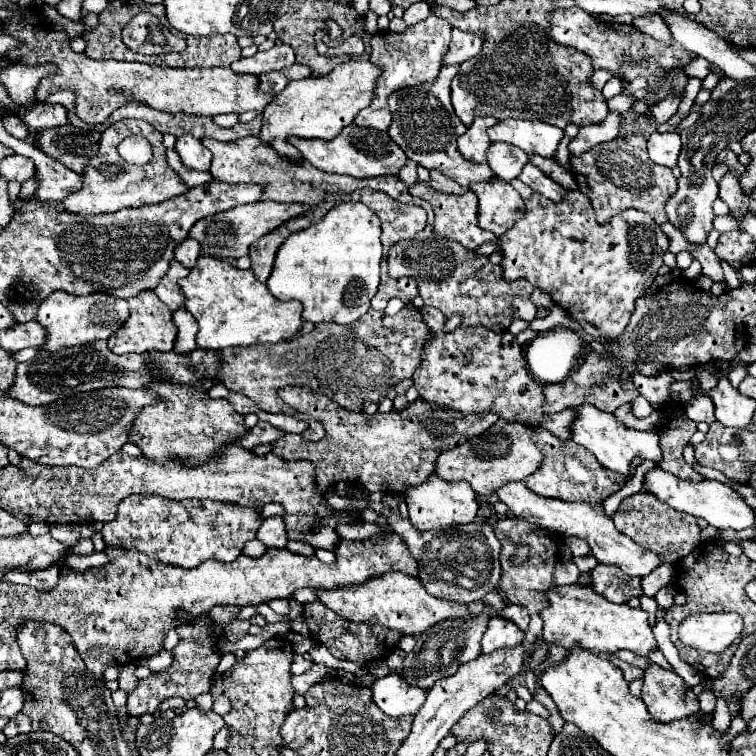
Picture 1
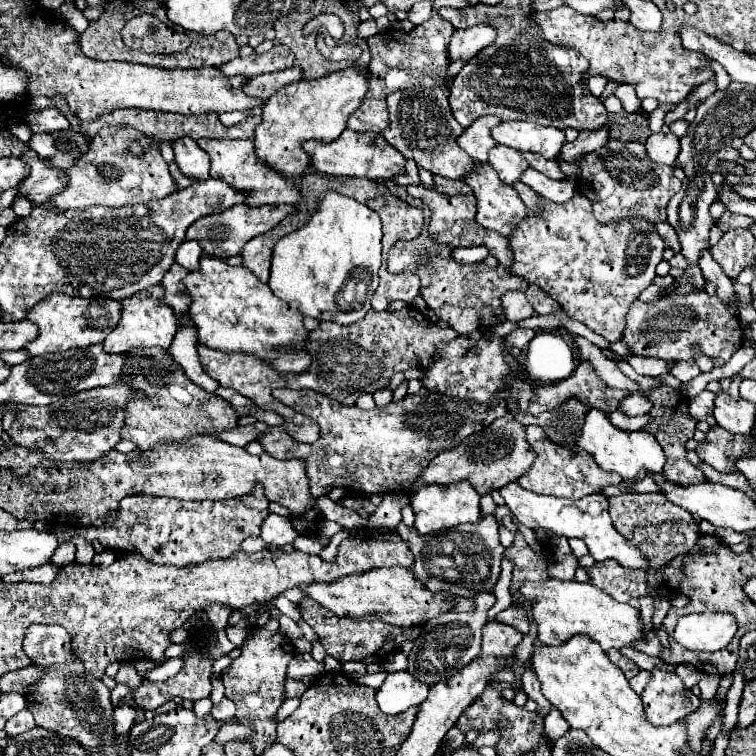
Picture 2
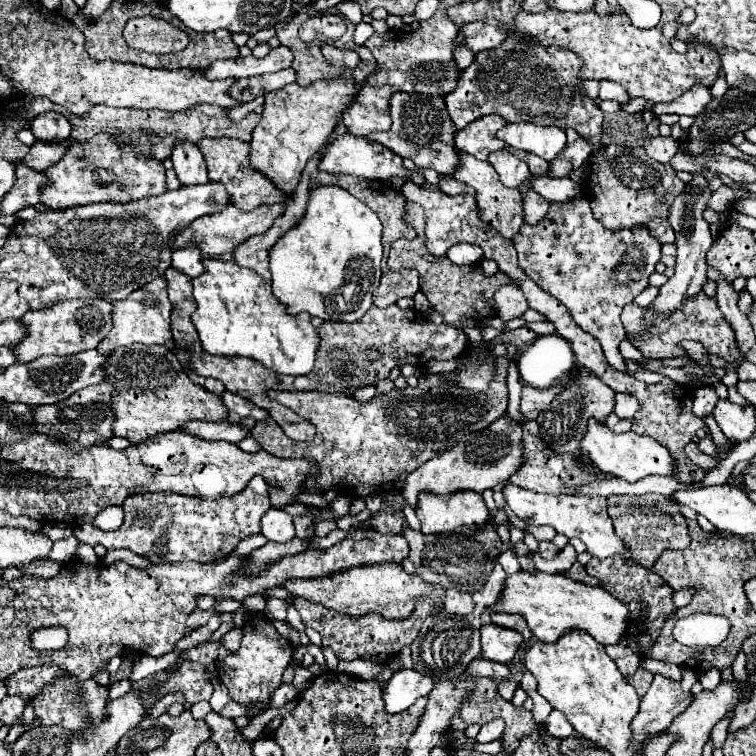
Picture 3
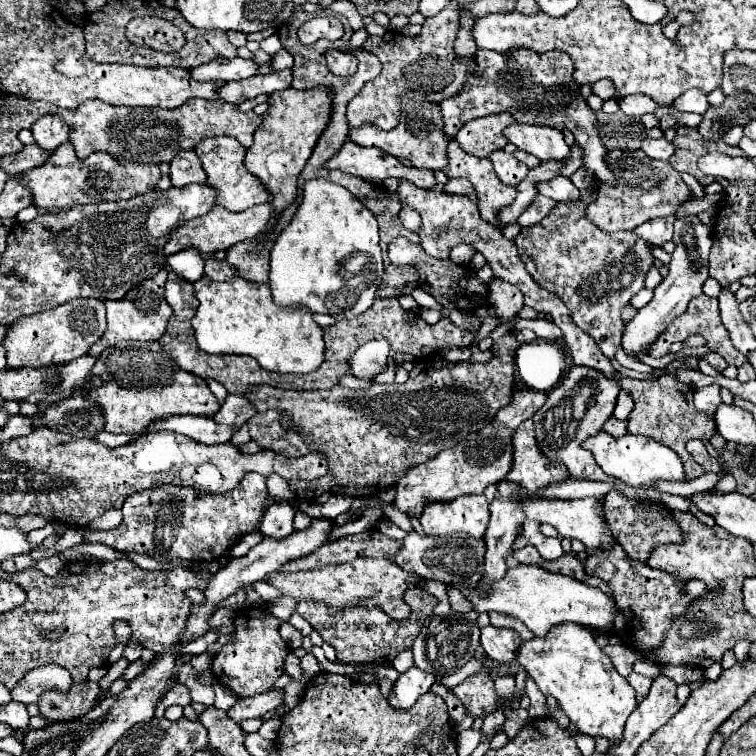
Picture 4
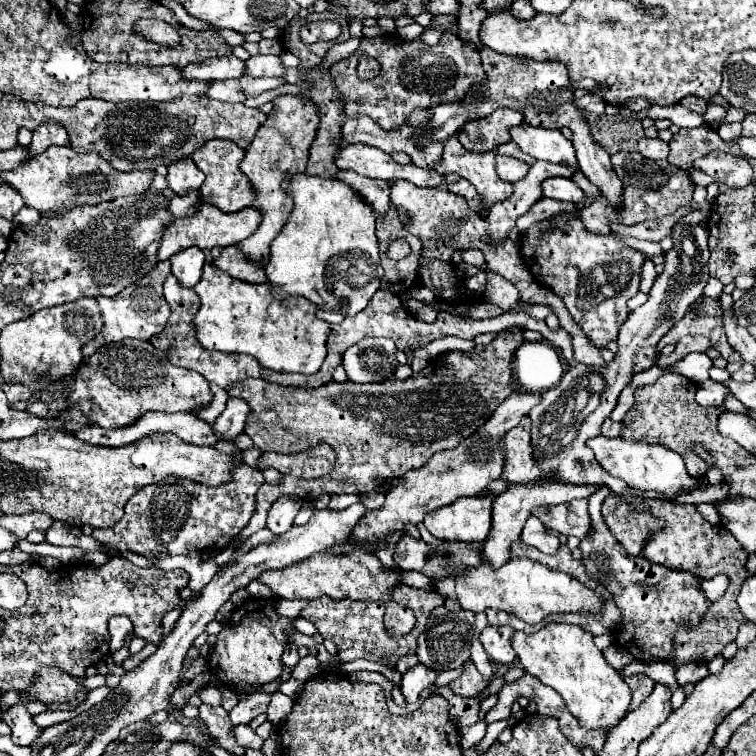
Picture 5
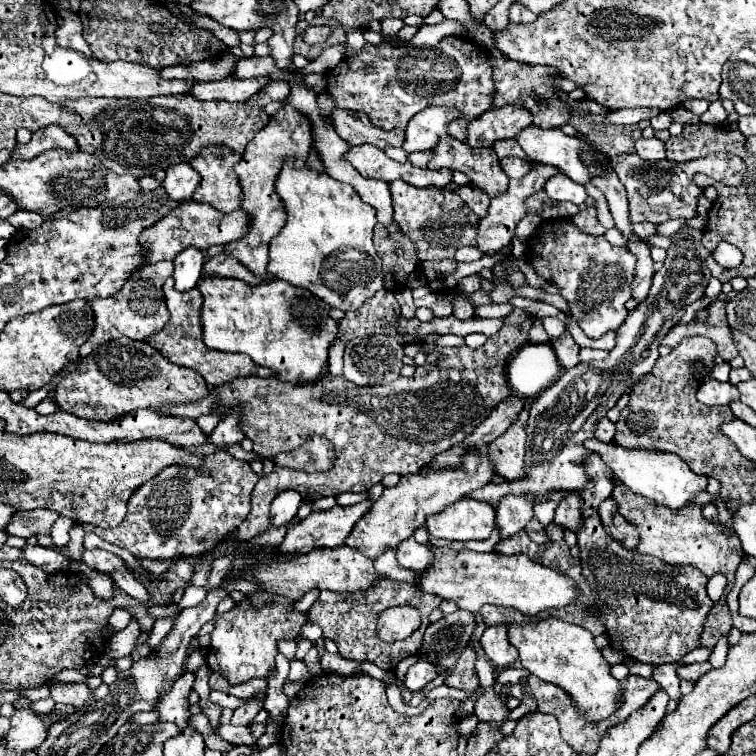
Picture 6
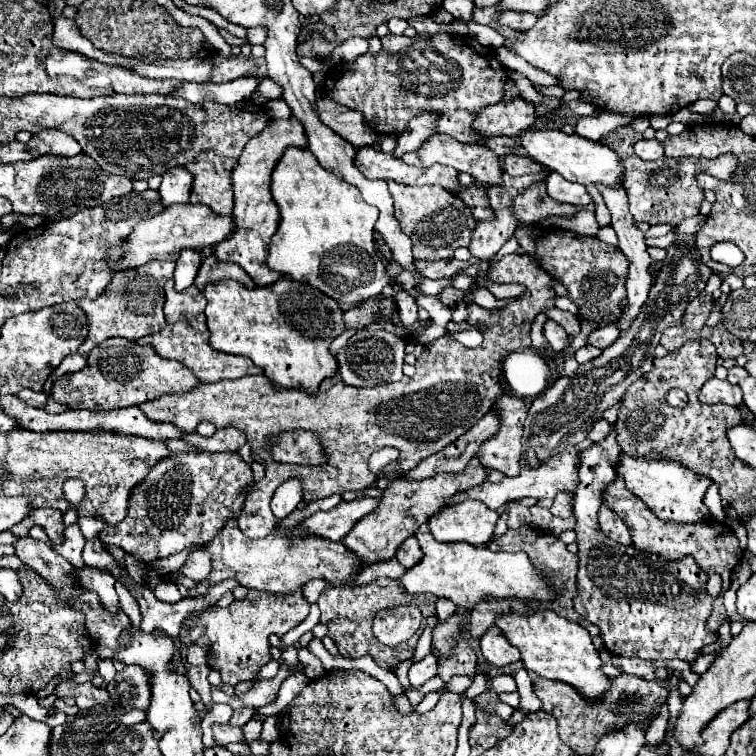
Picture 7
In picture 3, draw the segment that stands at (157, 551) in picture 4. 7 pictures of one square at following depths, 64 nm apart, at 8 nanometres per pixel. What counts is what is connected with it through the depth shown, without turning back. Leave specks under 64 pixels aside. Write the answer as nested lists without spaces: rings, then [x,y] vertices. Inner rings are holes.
[[[254,476],[242,492],[220,500],[180,496],[176,492],[132,494],[124,500],[124,524],[116,532],[102,532],[92,524],[84,524],[74,534],[84,544],[102,544],[108,550],[128,548],[150,558],[154,564],[180,560],[212,562],[232,554],[236,544],[246,536],[260,532],[260,518],[268,508],[268,484],[260,476]]]

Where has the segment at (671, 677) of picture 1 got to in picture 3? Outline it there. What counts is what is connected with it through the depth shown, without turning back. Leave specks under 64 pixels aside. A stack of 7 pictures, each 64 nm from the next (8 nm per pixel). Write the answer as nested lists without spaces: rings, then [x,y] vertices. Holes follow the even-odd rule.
[[[656,674],[652,686],[640,702],[640,712],[630,724],[632,742],[640,744],[656,736],[656,732],[660,734],[680,712],[686,710],[690,700],[692,696],[684,694],[676,680]]]

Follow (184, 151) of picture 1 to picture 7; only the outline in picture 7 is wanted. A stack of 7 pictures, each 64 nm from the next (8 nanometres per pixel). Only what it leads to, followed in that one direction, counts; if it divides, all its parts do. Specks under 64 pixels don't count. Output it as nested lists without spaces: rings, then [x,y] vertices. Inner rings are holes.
[[[174,168],[172,172],[164,172],[162,184],[158,188],[160,202],[164,206],[176,202],[188,202],[190,188],[192,188],[192,174],[186,168]]]

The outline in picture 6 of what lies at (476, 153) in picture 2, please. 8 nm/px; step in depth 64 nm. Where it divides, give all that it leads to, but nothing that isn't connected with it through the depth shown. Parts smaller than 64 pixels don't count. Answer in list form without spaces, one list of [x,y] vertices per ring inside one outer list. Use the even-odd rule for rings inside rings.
[[[506,104],[500,108],[490,108],[472,124],[468,124],[468,144],[474,148],[492,146],[502,138],[516,138],[522,128],[532,124],[532,112],[522,104]]]

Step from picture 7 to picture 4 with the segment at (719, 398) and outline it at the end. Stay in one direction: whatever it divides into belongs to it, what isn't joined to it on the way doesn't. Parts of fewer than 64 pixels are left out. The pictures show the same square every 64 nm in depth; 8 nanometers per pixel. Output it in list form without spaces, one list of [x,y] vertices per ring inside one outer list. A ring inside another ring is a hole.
[[[710,384],[710,386],[704,386],[704,388],[698,388],[696,394],[694,394],[694,406],[706,414],[714,414],[716,408],[722,404],[722,398],[720,398],[720,386],[716,384]]]

